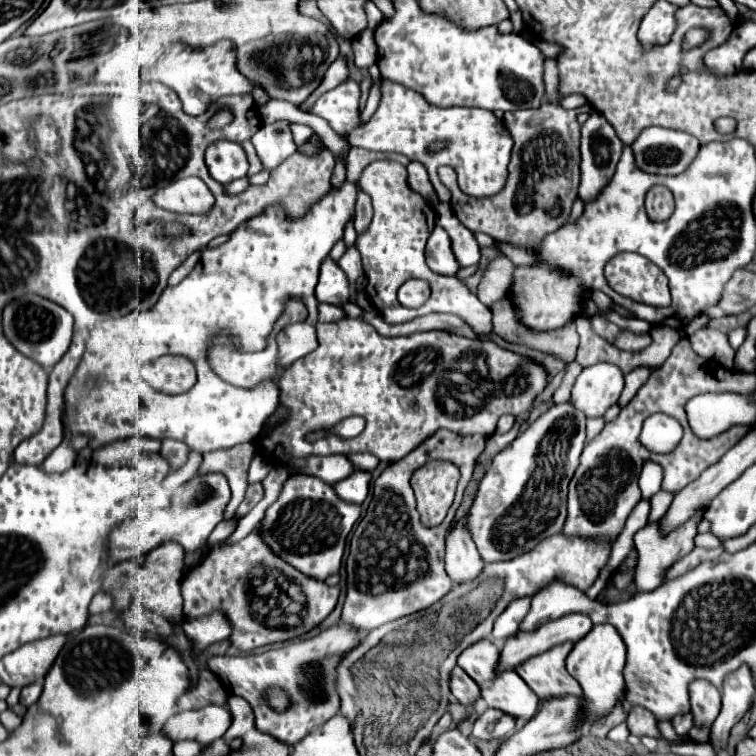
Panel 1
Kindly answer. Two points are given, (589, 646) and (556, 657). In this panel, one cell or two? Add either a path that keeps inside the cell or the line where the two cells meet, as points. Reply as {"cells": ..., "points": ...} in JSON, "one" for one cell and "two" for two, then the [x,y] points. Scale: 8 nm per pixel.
{"cells":"two","points":[[574,643],[574,648],[566,659],[566,667],[569,669],[570,675],[582,686],[584,690],[582,699]]}

